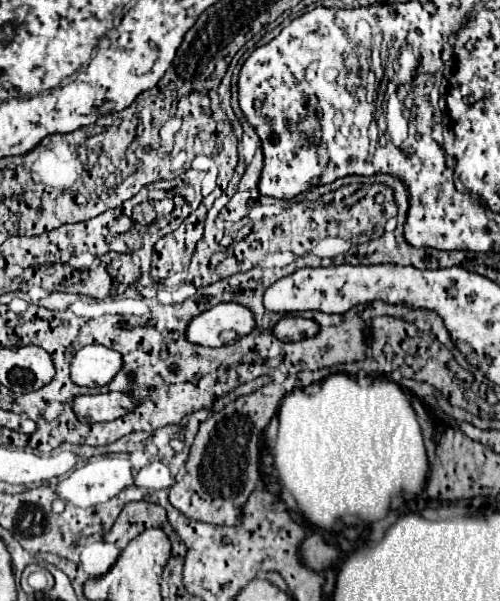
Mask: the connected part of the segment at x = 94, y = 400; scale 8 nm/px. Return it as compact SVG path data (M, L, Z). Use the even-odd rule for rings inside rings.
M111 391L103 395L81 395L73 401L73 411L79 421L95 423L95 421L113 421L117 417L127 415L135 409L135 399L125 391Z

